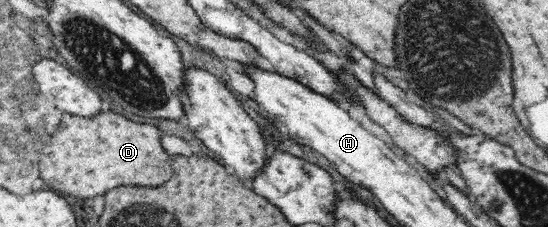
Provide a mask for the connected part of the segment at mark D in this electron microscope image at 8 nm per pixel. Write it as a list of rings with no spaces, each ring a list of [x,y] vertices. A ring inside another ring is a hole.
[[[98,113],[94,117],[62,114],[58,131],[42,149],[42,179],[58,191],[74,197],[94,197],[118,185],[162,185],[168,181],[170,155],[160,145],[161,131],[148,123],[134,123],[118,113]],[[146,179],[146,181],[128,181]]]

